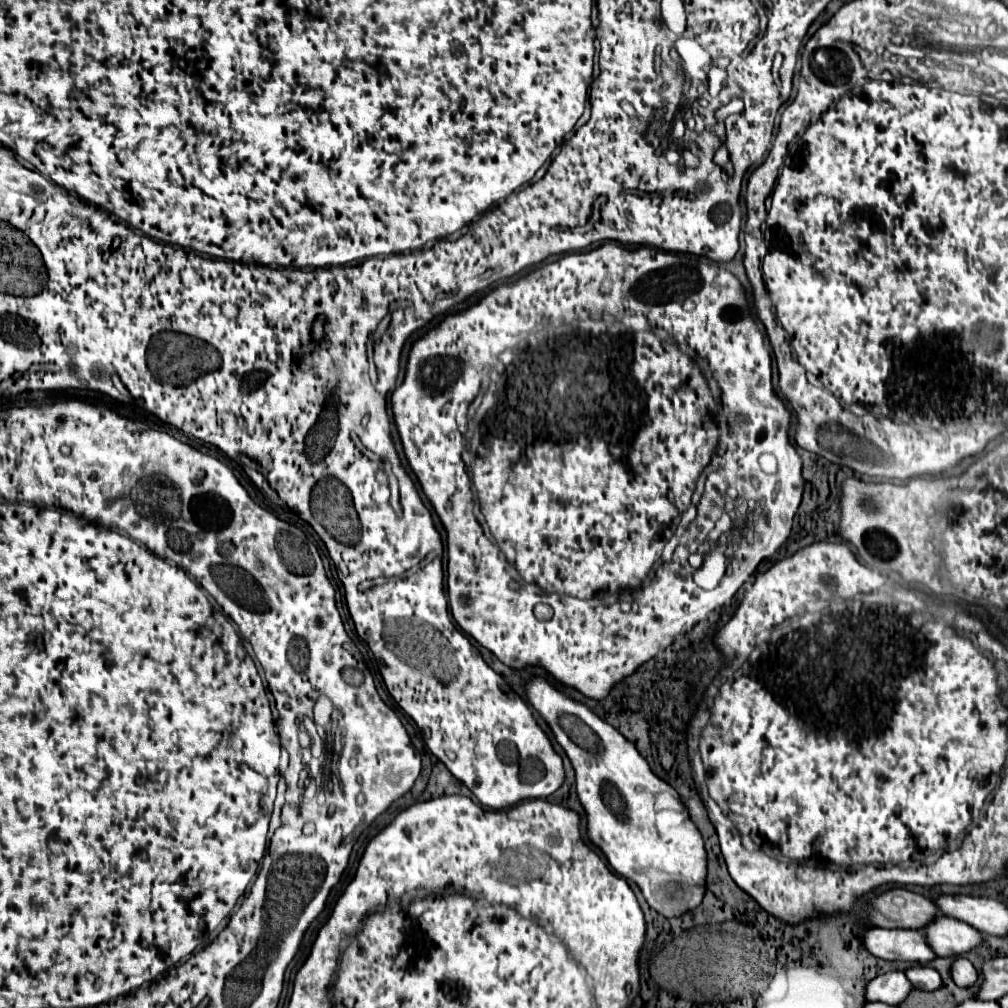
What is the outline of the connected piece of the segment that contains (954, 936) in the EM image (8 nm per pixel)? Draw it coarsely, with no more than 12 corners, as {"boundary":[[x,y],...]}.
{"boundary":[[939,916],[925,930],[937,956],[963,956],[983,934]]}

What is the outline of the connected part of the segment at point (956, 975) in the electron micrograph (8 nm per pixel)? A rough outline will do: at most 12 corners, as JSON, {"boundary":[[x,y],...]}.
{"boundary":[[957,958],[951,976],[961,988],[971,988],[979,978],[967,958]]}

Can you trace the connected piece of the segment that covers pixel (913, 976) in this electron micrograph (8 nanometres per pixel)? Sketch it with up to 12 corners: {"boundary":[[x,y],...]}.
{"boundary":[[917,964],[905,974],[919,990],[939,990],[939,972]]}

